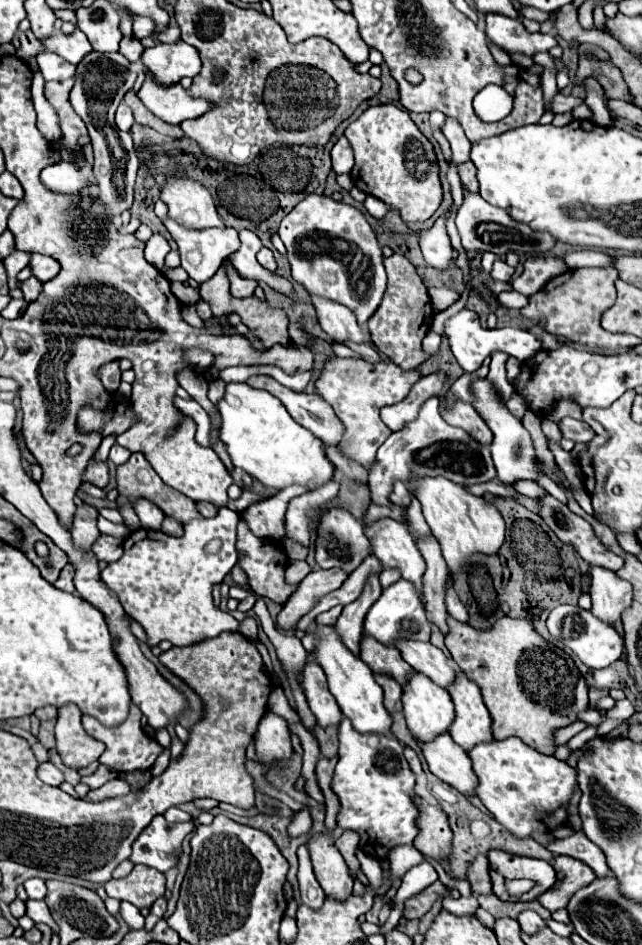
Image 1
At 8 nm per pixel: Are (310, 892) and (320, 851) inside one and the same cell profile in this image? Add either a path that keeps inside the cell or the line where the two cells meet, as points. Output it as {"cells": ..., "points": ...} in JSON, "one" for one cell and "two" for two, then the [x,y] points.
{"cells":"two","points":[[304,842],[309,850],[313,873],[326,896]]}

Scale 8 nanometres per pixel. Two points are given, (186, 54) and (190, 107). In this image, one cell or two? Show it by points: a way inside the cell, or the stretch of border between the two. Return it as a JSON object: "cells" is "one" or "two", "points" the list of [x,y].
{"cells":"two","points":[[147,77],[152,78],[152,80],[156,82],[158,86],[163,86],[165,89],[167,87],[172,87],[176,84],[179,84]]}

